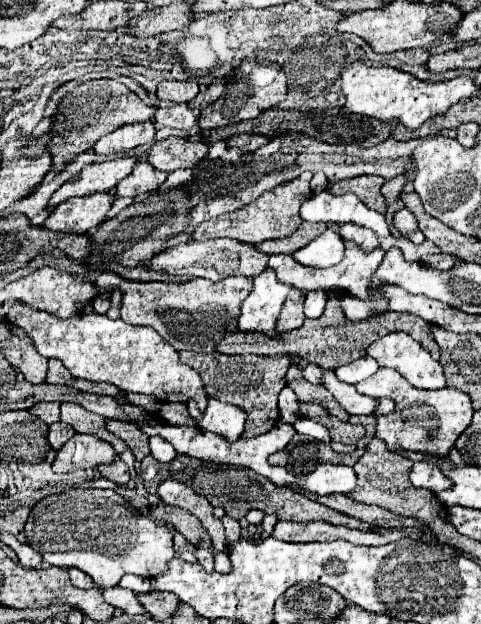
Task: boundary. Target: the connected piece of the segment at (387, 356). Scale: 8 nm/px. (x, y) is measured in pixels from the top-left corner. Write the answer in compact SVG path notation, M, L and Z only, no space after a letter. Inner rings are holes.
M390 333L374 341L368 351L370 357L378 361L380 367L392 367L400 371L410 385L420 389L442 389L446 377L438 361L430 357L420 343L416 343L408 333Z

